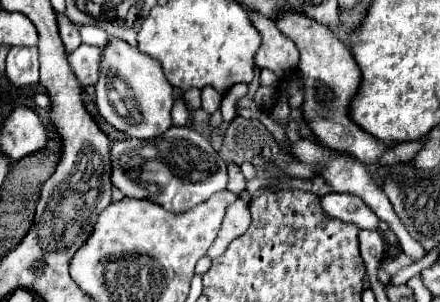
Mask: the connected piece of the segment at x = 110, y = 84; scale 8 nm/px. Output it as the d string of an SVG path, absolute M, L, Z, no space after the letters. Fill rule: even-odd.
M109 37L109 45L101 53L101 67L99 67L99 79L95 83L95 103L103 119L113 125L115 129L123 131L129 137L135 139L153 139L161 133L165 133L171 127L171 107L175 103L173 99L173 87L163 75L161 63L141 51L137 47L131 47L127 41L119 37Z

